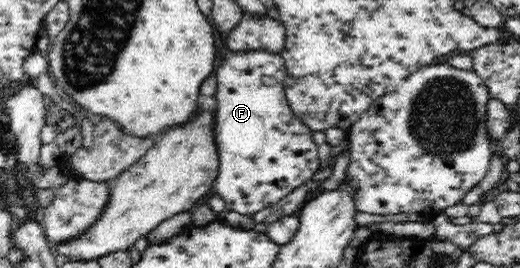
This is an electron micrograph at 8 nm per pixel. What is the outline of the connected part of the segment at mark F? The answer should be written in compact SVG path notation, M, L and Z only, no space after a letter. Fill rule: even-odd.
M256 50L248 53L235 54L234 52L229 51L225 54L224 62L220 62L220 66L216 68L216 71L213 74L218 81L217 90L214 94L217 100L217 108L214 112L215 119L213 120L213 127L219 156L218 176L213 182L213 185L214 190L217 192L216 194L219 194L224 199L225 208L234 210L234 212L238 212L238 214L250 214L250 216L252 216L259 210L262 210L271 204L276 204L279 200L288 196L292 190L296 190L298 186L302 186L302 184L306 184L306 182L312 180L312 176L314 176L316 172L319 172L318 168L320 168L320 161L318 161L318 146L313 140L313 130L310 130L310 128L308 128L308 126L294 114L285 95L284 80L287 78L285 69L284 59L280 53L274 54L273 52Z

